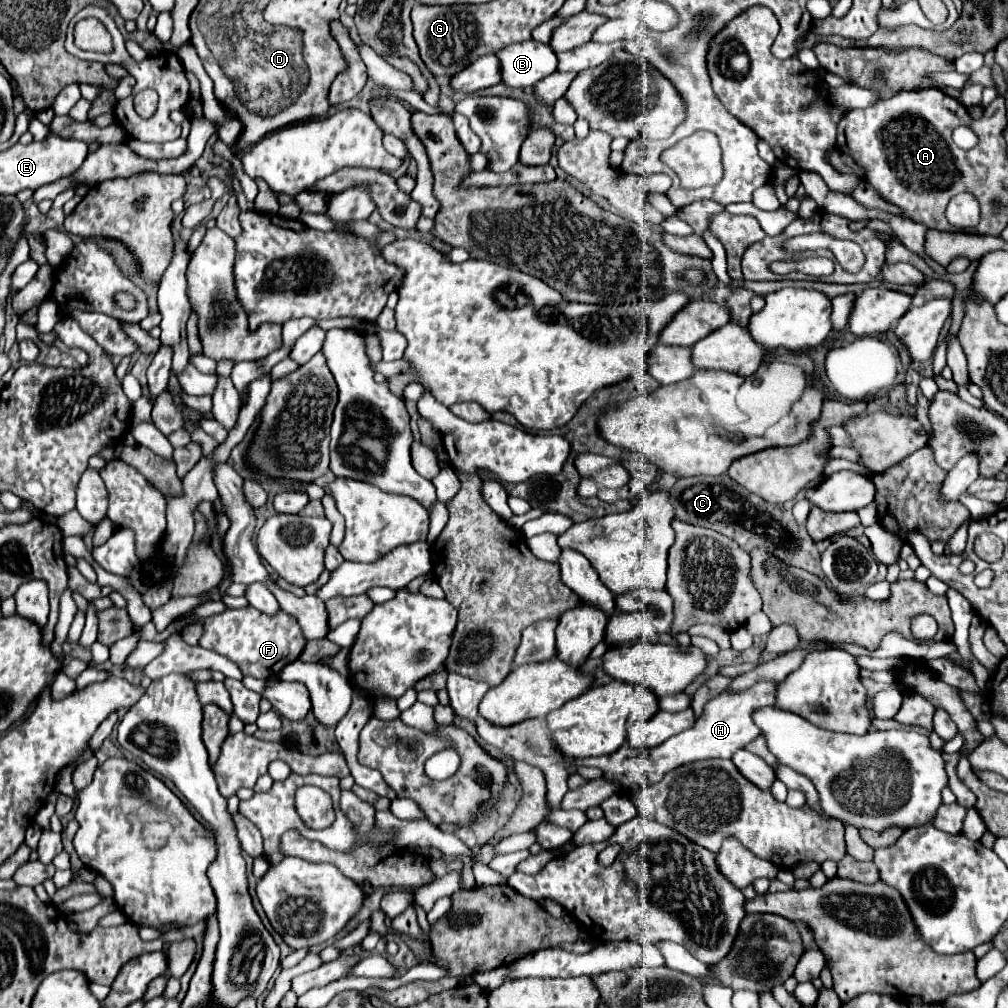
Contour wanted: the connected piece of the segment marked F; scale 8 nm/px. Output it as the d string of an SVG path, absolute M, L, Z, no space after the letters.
M254 607L226 609L204 619L202 629L204 633L198 643L200 647L228 657L230 661L238 663L244 675L252 675L256 679L276 677L288 663L296 661L306 647L306 639L296 617L284 613L282 609L276 615L266 615Z

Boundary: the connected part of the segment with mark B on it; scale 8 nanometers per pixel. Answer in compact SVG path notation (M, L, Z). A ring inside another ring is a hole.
M534 39L512 43L496 53L502 63L502 79L508 87L530 87L558 67L558 55L548 43Z

